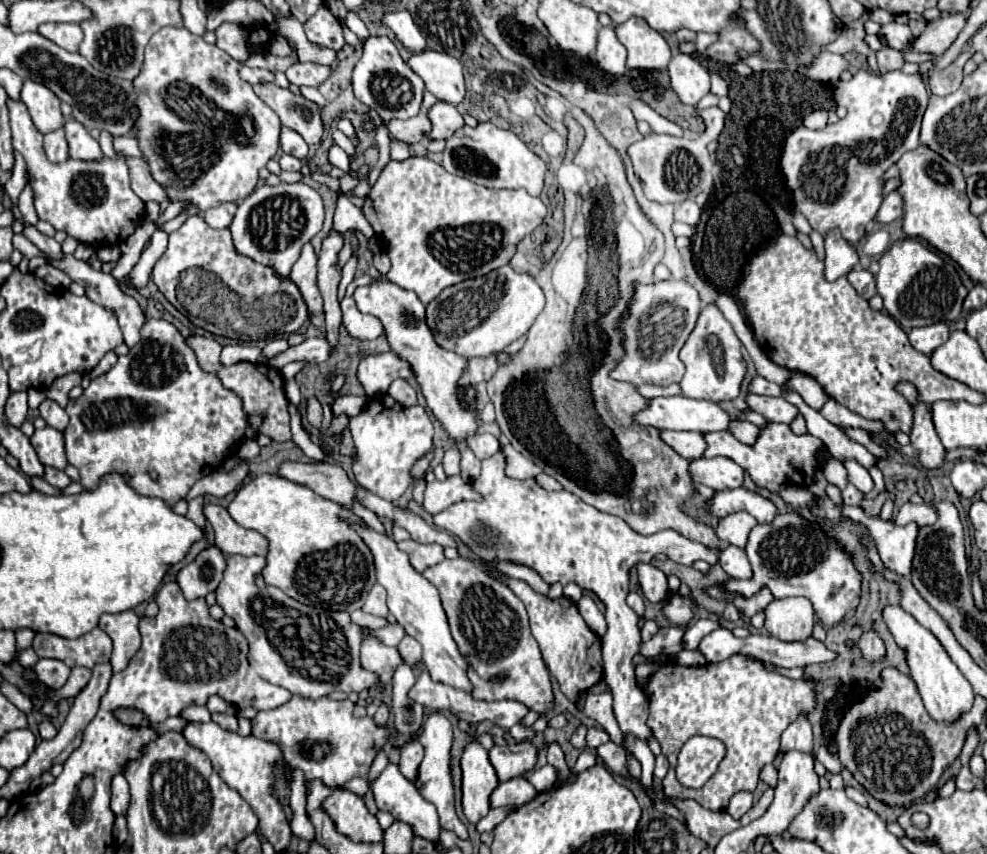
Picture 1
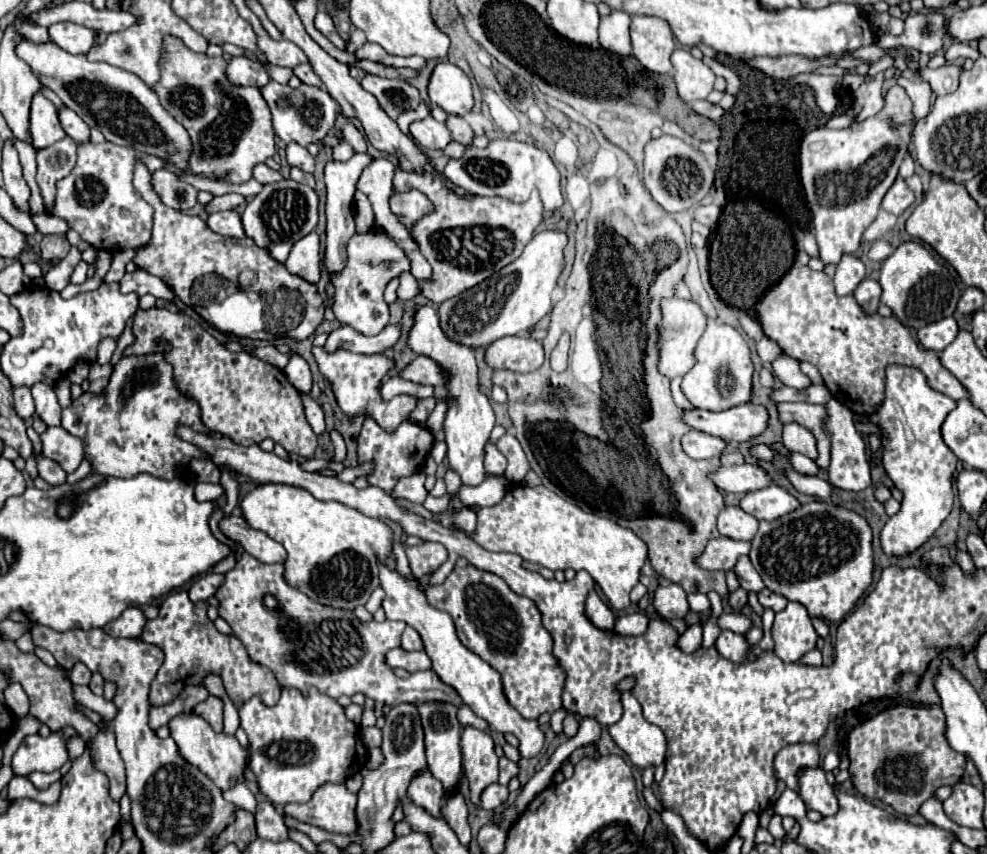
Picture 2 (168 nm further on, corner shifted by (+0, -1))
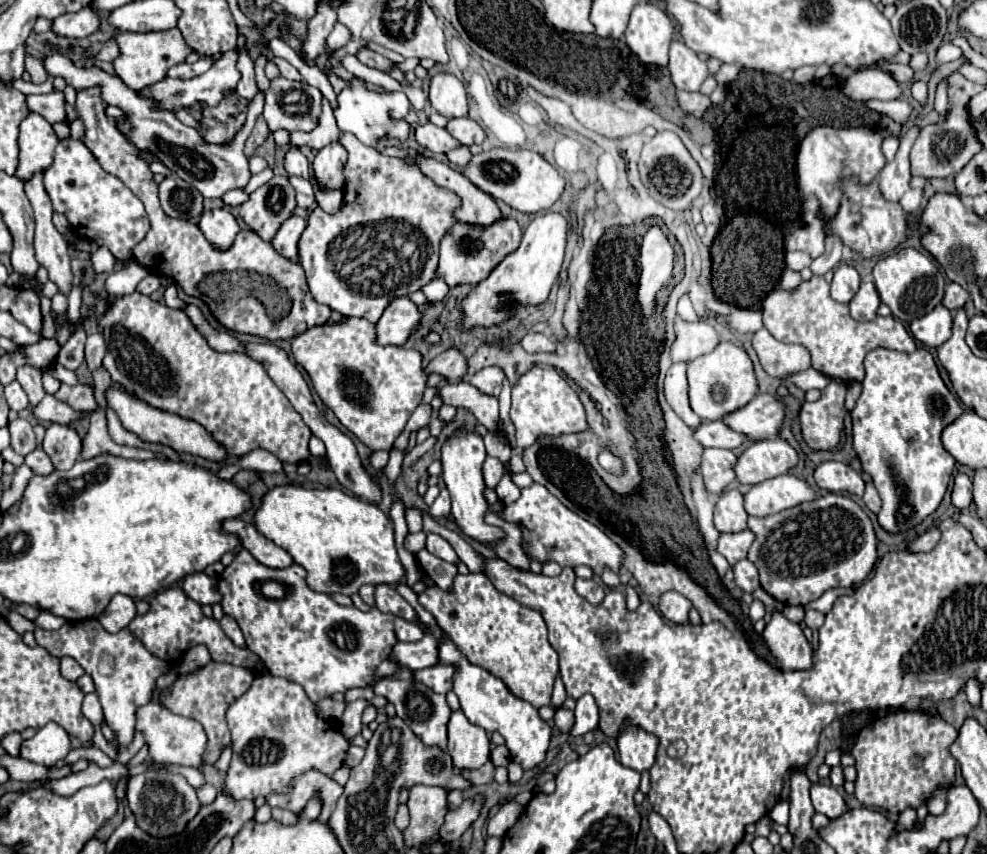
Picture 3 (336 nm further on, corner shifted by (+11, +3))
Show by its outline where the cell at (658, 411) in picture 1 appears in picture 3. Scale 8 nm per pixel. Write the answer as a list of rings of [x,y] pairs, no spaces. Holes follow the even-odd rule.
[[[758,394],[750,404],[746,404],[746,408],[726,416],[724,422],[736,432],[742,432],[750,440],[758,442],[764,438],[778,438],[784,428],[784,416],[786,406],[778,396]]]

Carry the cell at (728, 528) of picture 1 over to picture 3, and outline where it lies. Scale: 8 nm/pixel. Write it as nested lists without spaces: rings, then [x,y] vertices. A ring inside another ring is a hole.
[[[726,490],[714,508],[714,526],[720,532],[742,532],[746,530],[744,496],[740,490]]]

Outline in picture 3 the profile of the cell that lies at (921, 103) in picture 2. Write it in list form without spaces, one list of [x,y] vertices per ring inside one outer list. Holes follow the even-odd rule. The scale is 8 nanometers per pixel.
[[[914,126],[908,134],[904,134],[900,138],[900,150],[898,150],[896,158],[892,162],[888,162],[878,174],[882,196],[890,202],[898,202],[904,196],[904,192],[908,192],[908,188],[910,188],[912,174],[910,174],[908,154],[910,154],[910,148],[912,148],[918,132],[920,130]]]

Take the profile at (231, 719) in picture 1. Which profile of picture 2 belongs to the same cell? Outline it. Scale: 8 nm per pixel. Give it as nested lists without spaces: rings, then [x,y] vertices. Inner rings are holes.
[[[209,696],[205,702],[197,704],[195,710],[193,710],[197,716],[205,718],[215,732],[221,732],[223,730],[223,702],[215,696]]]

